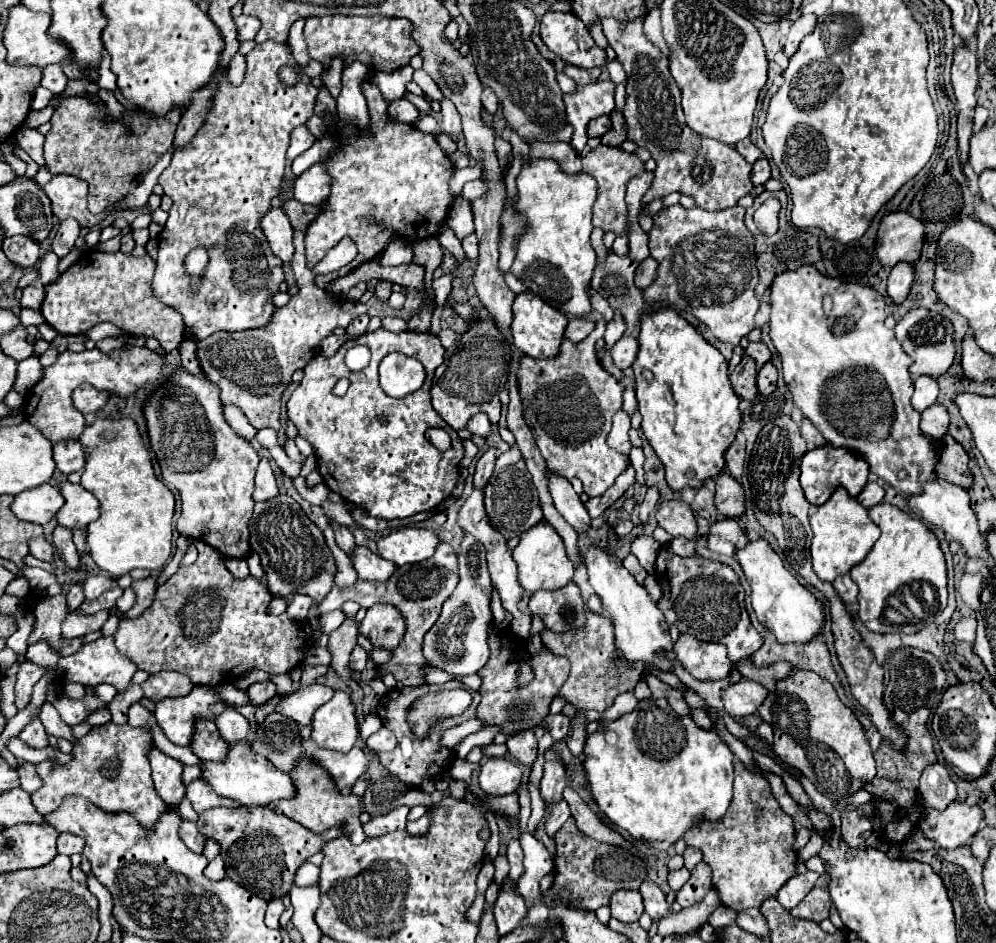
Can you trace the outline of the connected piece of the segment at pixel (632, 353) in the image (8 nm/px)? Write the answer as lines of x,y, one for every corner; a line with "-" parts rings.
622,336
614,348
612,348
612,360
620,370
626,370
632,366
632,360
636,358
638,340
634,336

